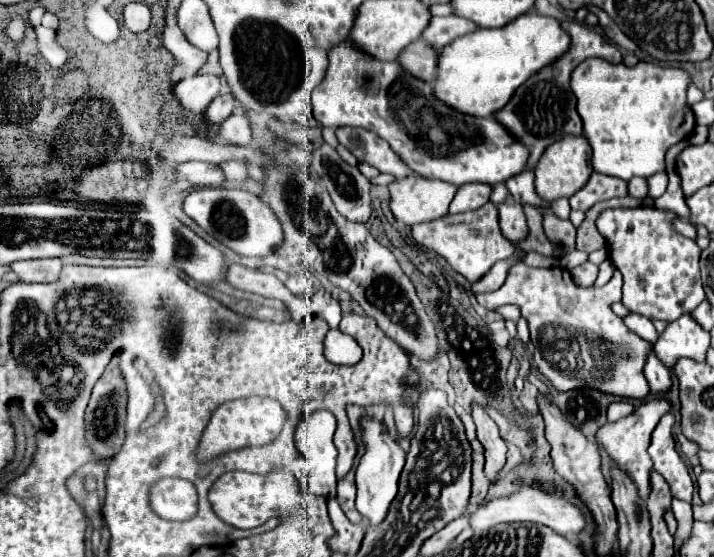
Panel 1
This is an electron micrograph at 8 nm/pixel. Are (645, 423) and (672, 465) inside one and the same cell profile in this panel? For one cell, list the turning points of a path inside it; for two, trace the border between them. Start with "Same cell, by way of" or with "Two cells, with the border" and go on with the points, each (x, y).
Two cells, with the border (653, 469), (653, 462), (648, 452), (651, 435), (658, 422), (662, 419), (662, 416), (671, 412)

